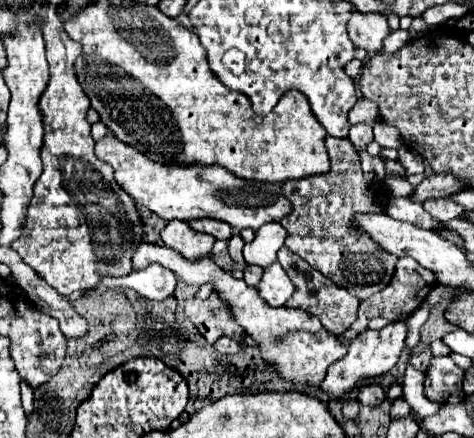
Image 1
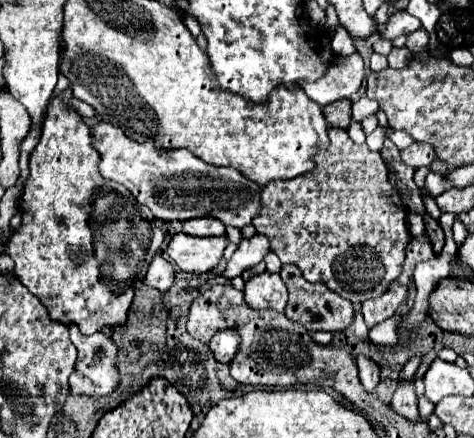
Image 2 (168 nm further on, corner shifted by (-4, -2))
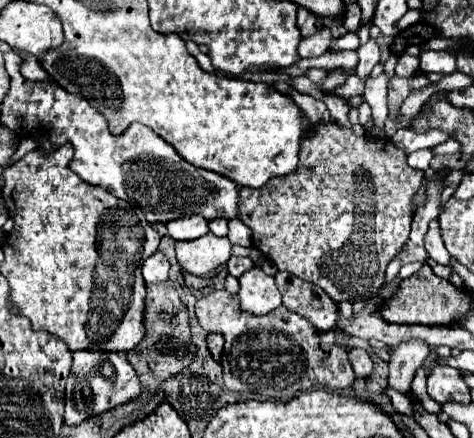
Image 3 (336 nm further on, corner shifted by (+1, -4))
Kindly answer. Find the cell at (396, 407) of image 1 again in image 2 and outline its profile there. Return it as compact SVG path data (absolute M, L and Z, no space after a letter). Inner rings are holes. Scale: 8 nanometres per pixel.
M412 356L412 358L406 362L406 368L400 372L400 380L408 382L408 380L410 380L410 378L416 374L418 366L420 366L420 356Z

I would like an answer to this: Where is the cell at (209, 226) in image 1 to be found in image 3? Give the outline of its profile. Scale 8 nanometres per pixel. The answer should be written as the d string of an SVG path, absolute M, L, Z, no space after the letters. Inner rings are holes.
M185 216L171 220L167 224L167 232L175 240L195 240L209 234L209 222L201 216Z

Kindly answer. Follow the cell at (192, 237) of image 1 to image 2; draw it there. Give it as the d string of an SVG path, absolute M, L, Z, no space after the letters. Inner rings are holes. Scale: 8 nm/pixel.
M180 232L172 236L168 244L168 256L178 264L180 270L190 274L202 274L210 272L220 262L226 244L226 236L196 238Z

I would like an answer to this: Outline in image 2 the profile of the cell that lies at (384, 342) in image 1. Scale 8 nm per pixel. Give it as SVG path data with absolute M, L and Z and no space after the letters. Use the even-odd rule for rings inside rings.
M356 310L356 314L354 314L354 324L352 324L352 326L354 326L354 332L356 332L358 338L368 340L368 328L366 328L366 322L364 322L360 310Z

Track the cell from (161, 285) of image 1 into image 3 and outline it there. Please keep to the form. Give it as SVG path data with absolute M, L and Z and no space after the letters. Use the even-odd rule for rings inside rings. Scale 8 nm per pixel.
M155 252L153 256L149 256L145 260L145 264L143 264L145 284L165 282L167 280L167 272L169 272L169 260L161 252Z

